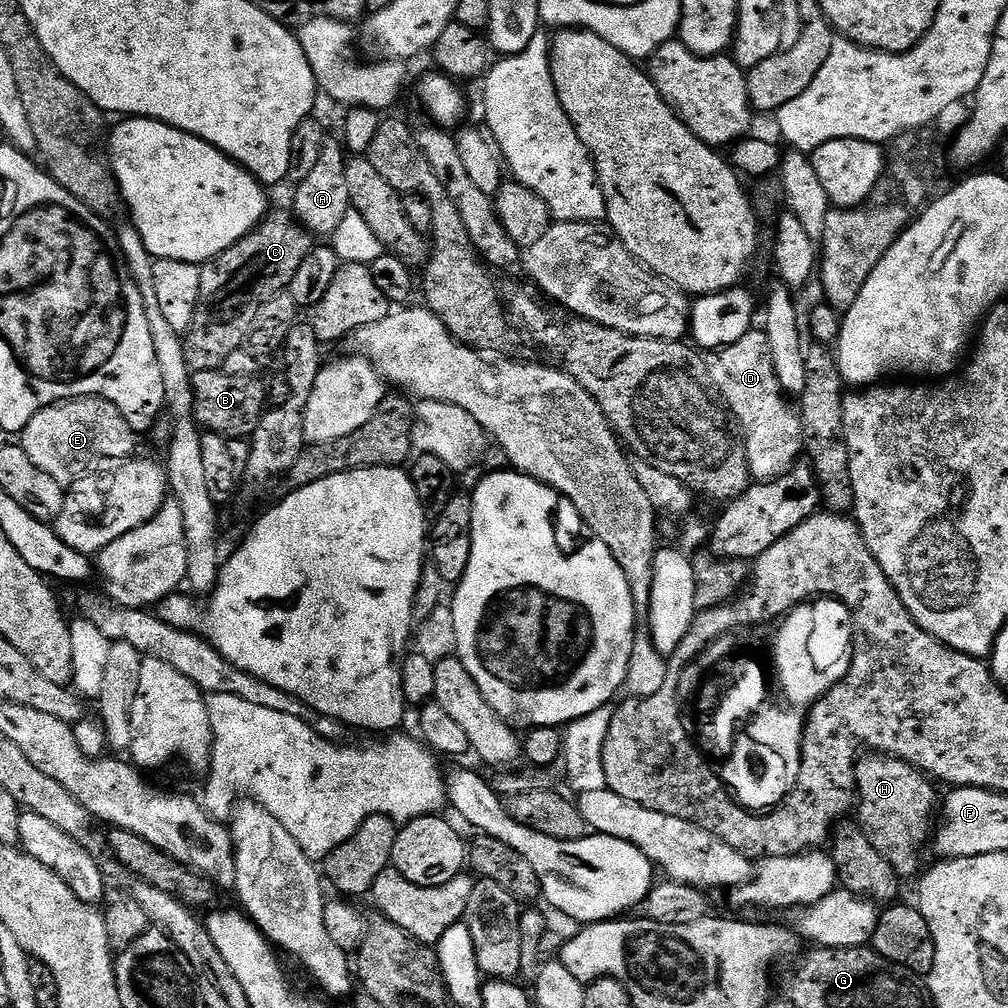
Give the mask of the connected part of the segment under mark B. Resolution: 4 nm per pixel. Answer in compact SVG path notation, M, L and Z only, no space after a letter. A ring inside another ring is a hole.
M206 370L193 372L192 393L194 394L194 410L201 429L217 432L233 438L248 438L256 431L258 422L264 416L268 404L268 389L259 375L246 378L234 378L223 370Z

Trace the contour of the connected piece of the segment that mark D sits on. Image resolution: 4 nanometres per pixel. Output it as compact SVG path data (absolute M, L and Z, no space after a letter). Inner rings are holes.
M762 330L747 332L738 338L738 342L719 349L713 356L716 357L709 359L706 364L708 374L711 383L716 383L715 391L724 395L723 403L738 428L740 423L739 431L748 455L752 480L763 482L778 479L801 459L800 447L805 447L806 439L801 413L787 404L786 394L774 374L774 362L766 334Z

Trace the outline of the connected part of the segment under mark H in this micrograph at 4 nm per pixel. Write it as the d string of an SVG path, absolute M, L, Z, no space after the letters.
M864 754L856 761L856 795L858 797L858 812L860 808L860 820L858 827L870 838L871 846L874 846L887 862L897 872L898 877L907 880L917 877L921 871L923 840L933 835L934 820L932 815L938 812L938 796L933 781L925 776L919 768L908 764L904 760L898 760L895 756L887 754Z

